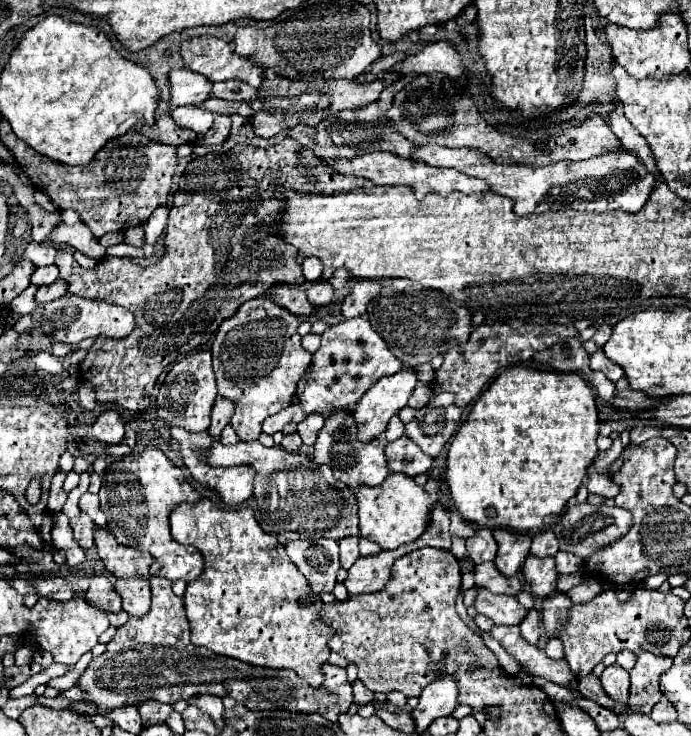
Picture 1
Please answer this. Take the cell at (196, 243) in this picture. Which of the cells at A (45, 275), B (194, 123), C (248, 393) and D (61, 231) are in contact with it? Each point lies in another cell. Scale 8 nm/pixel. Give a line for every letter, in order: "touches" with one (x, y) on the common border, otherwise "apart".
A: touches (58, 269)
B: apart
C: touches (237, 310)
D: touches (67, 247)

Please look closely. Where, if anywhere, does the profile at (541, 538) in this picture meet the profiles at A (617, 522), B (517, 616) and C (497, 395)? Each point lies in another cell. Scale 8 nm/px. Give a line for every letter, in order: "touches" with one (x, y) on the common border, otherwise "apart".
A: touches (556, 538)
B: apart
C: touches (540, 531)

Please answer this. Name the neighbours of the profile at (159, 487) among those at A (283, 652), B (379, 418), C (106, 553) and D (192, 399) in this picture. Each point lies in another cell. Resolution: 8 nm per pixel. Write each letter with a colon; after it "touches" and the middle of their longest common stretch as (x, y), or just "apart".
A: touches (187, 544)
B: apart
C: touches (134, 548)
D: apart

